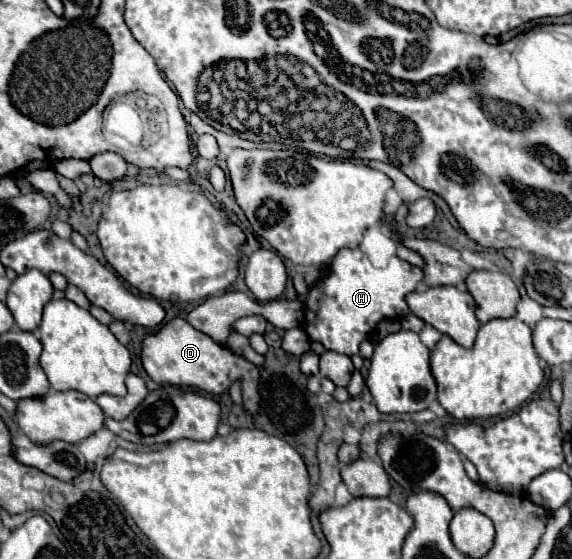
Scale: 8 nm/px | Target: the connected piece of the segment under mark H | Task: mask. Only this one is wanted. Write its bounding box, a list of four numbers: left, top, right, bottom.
[305,249,421,357]

